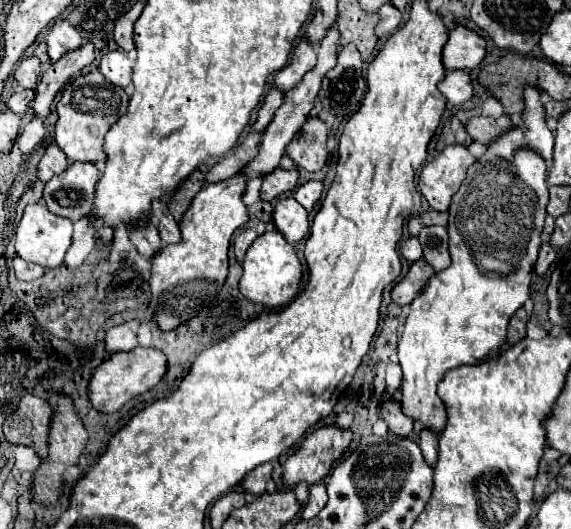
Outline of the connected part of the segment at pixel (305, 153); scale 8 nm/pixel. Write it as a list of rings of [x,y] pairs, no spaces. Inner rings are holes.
[[[309,116],[303,128],[299,130],[297,138],[291,140],[287,146],[287,156],[299,166],[309,172],[317,172],[325,166],[329,152],[327,152],[327,126],[317,116]]]

